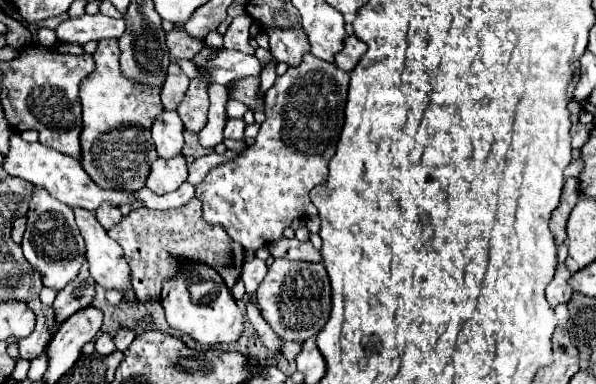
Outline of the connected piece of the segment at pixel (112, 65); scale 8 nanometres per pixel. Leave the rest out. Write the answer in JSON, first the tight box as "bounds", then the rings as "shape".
{"bounds":[80,39,164,191],"shape":[[[102,39],[94,53],[96,69],[80,83],[82,103],[82,167],[102,189],[138,191],[144,187],[156,149],[152,145],[152,123],[164,111],[160,87],[146,87],[128,81],[120,73],[118,39]]]}

